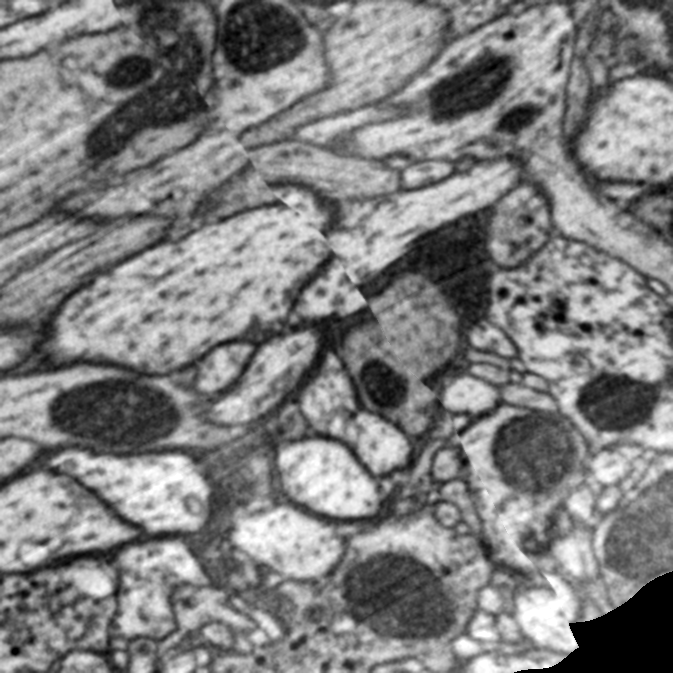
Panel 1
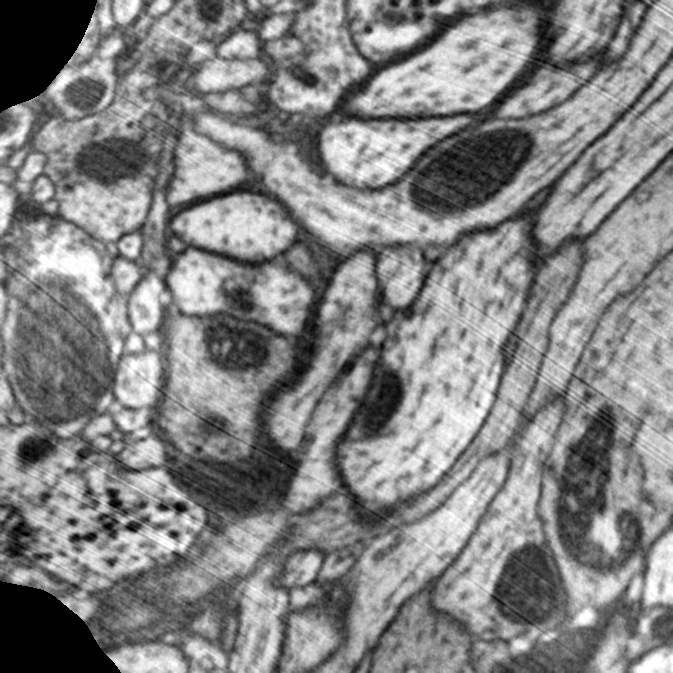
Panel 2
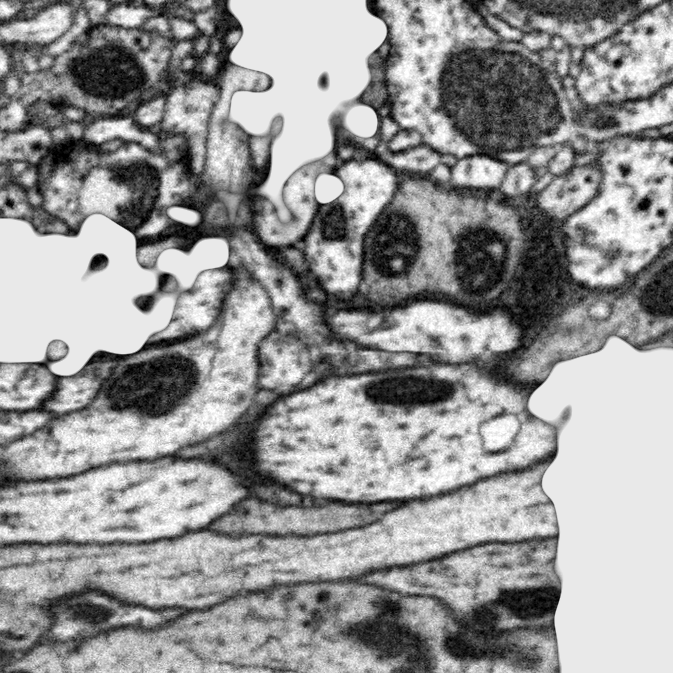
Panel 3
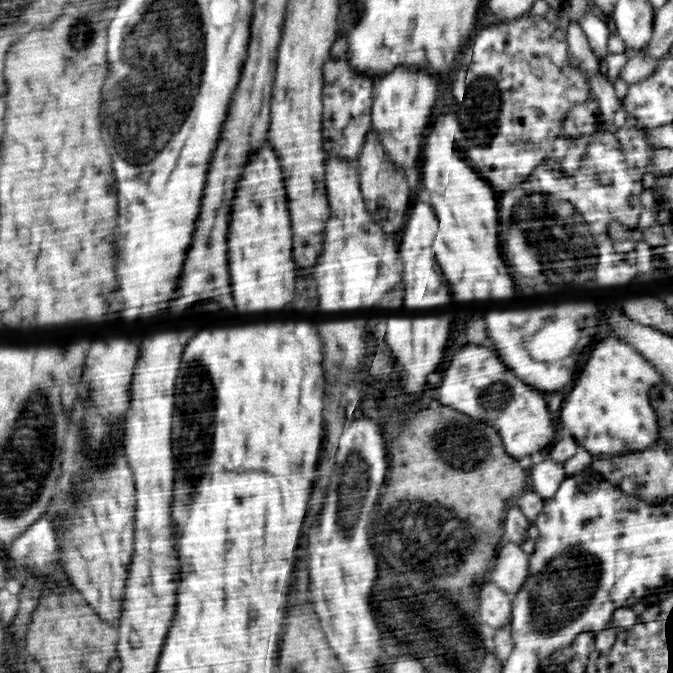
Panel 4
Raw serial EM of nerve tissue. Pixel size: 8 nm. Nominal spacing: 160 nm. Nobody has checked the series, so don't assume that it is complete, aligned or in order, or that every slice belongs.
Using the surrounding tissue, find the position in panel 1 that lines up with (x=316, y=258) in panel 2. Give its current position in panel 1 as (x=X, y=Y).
(x=290, y=432)

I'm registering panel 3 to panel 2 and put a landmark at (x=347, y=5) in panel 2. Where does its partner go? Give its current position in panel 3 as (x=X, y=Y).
(x=43, y=215)

